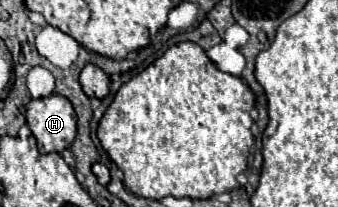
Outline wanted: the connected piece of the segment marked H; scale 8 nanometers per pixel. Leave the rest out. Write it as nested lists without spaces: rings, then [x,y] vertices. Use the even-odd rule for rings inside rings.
[[[62,95],[32,99],[26,107],[26,123],[42,153],[62,153],[76,137],[76,113],[72,103]]]

